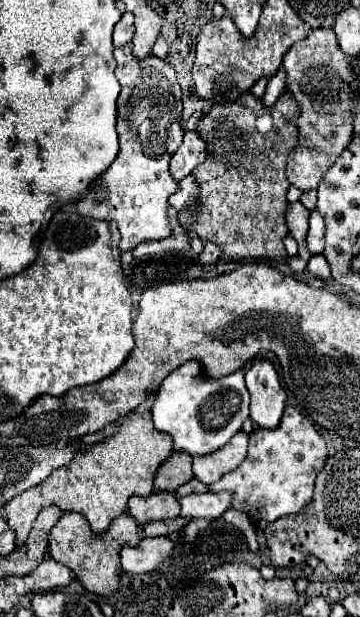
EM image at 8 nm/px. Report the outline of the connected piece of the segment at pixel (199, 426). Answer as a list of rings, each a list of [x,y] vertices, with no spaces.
[[[185,362],[161,384],[153,406],[153,424],[173,436],[173,450],[189,452],[191,456],[219,450],[249,418],[249,392],[243,376],[245,370],[241,368],[223,378],[205,378],[199,362]]]

